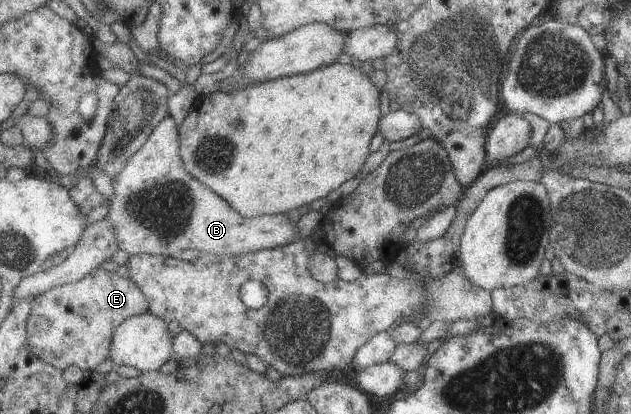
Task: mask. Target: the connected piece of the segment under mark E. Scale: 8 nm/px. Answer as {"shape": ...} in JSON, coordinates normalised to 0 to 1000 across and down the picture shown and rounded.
{"shape":[[[149,650],[122,681],[84,693],[52,722],[43,775],[44,833],[57,860],[87,889],[101,896],[108,884],[120,884],[133,901],[144,899],[174,867],[174,836],[184,790],[204,766],[235,754],[235,739],[228,705],[208,674],[198,674],[185,657]]]}

